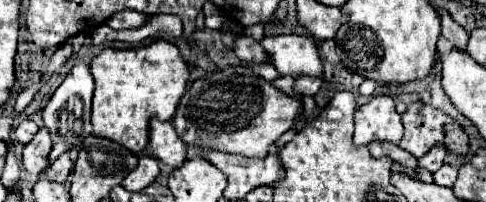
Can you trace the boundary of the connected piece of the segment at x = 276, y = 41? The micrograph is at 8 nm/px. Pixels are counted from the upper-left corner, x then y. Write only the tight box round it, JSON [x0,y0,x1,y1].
[261,34,323,76]

